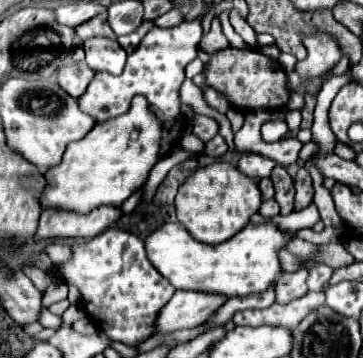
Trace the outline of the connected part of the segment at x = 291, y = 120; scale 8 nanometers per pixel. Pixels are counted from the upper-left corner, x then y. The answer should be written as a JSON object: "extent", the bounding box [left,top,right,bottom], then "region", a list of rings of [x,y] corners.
{"extent":[285,110,302,133],"region":[[[289,110],[286,114],[285,121],[289,133],[299,130],[302,121],[301,110]]]}

